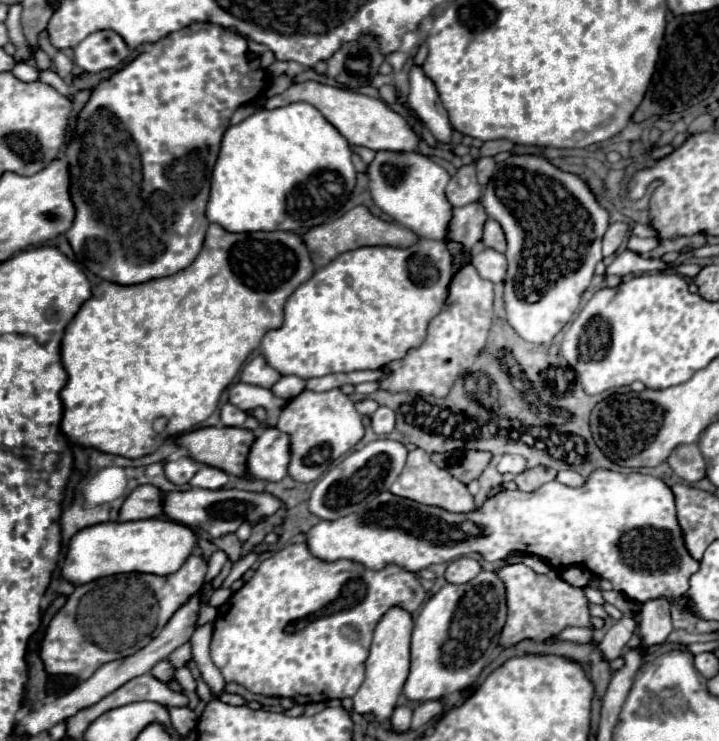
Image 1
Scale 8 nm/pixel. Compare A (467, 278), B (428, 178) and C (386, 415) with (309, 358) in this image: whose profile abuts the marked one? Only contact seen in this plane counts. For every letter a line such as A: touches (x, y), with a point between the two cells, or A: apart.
A: touches (427, 327)
B: touches (433, 239)
C: apart

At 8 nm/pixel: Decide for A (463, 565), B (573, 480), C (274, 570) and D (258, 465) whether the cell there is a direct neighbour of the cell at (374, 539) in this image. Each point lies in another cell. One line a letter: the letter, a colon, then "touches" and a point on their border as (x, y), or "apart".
A: touches (458, 558)
B: touches (570, 486)
C: touches (356, 561)
D: apart

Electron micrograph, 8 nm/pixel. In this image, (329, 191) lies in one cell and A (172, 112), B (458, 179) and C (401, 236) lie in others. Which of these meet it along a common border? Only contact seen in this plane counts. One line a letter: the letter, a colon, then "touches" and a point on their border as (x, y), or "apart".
A: touches (211, 175)
B: apart
C: touches (321, 224)

